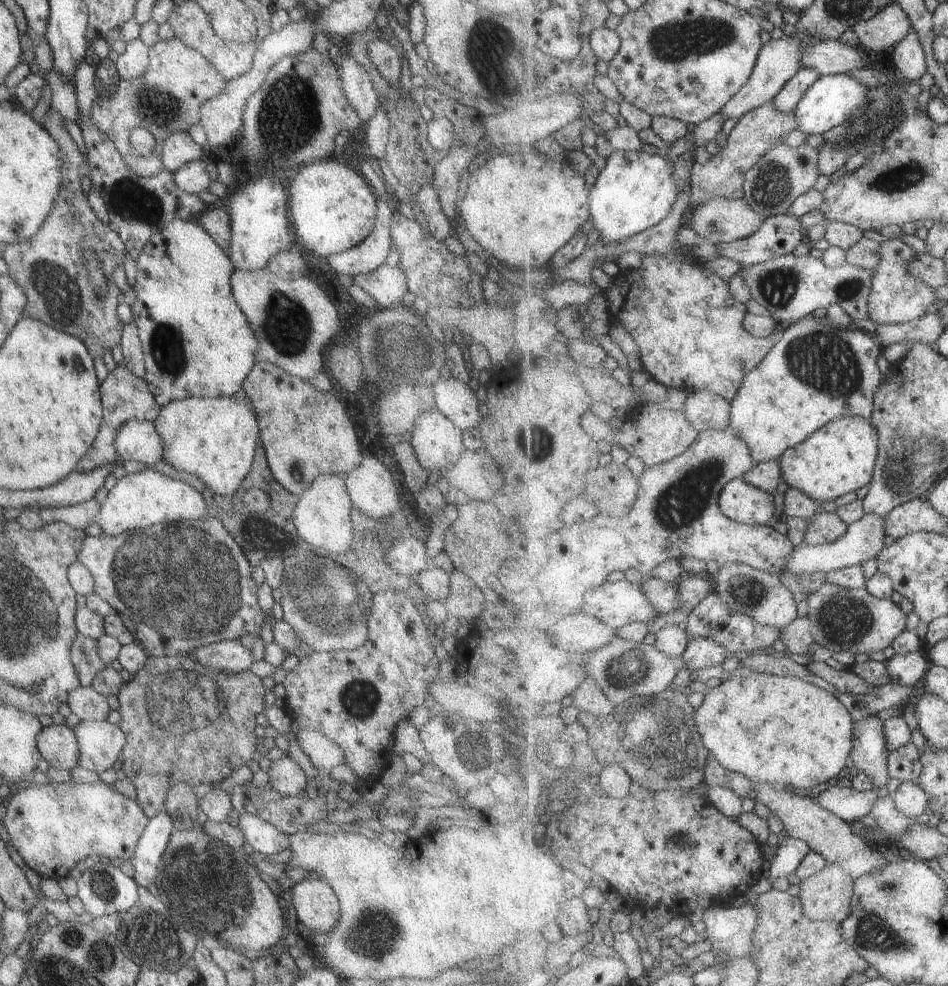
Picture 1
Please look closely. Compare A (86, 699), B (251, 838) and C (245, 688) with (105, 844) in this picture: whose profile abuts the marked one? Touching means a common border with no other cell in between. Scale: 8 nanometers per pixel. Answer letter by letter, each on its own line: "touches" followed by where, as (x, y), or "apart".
A: apart
B: apart
C: touches (140, 807)

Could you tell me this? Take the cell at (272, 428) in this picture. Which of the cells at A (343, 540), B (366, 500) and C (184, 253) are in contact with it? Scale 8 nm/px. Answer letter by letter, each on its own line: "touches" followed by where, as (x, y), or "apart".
A: touches (323, 473)
B: touches (354, 467)
C: touches (246, 375)

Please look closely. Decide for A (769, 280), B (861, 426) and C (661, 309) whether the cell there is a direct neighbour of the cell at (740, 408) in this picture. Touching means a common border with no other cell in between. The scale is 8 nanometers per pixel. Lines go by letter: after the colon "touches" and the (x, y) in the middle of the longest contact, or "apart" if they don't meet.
A: touches (799, 320)
B: touches (822, 427)
C: touches (753, 369)

